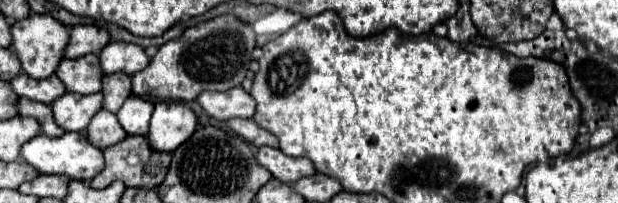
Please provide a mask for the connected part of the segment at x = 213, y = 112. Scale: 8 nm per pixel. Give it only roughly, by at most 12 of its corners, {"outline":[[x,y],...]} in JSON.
{"outline":[[243,87],[203,91],[197,103],[215,119],[253,117],[255,99]]}

